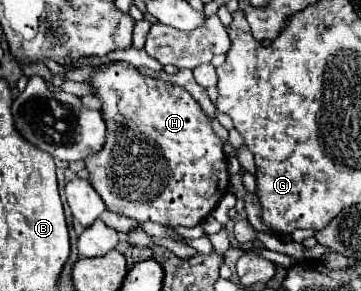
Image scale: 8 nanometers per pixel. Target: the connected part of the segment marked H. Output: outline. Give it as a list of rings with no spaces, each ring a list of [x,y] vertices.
[[[113,61],[113,63],[105,63],[101,65],[91,77],[89,77],[89,85],[93,89],[93,95],[101,99],[103,107],[101,107],[101,115],[103,115],[103,121],[107,125],[107,137],[105,137],[105,145],[99,153],[91,155],[85,159],[85,165],[87,165],[87,171],[89,171],[89,183],[93,185],[93,189],[101,195],[101,199],[105,201],[107,209],[109,211],[115,211],[119,215],[125,215],[125,217],[131,217],[135,221],[155,221],[155,223],[161,223],[161,225],[185,225],[185,227],[195,227],[199,223],[205,221],[205,217],[215,209],[215,205],[221,201],[221,197],[227,193],[227,187],[229,187],[229,171],[227,171],[227,157],[223,153],[223,141],[219,139],[219,135],[211,129],[211,123],[209,123],[209,117],[203,113],[203,109],[199,107],[199,103],[179,85],[171,85],[171,83],[165,83],[161,79],[155,79],[155,77],[147,77],[147,75],[141,75],[133,65],[129,65],[127,61]]]

